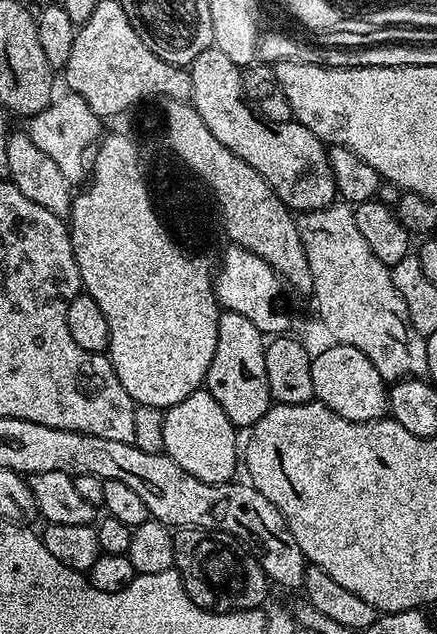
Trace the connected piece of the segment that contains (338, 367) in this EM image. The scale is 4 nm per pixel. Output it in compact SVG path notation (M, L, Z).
M334 342L333 347L325 347L312 356L311 385L316 402L327 405L339 417L352 423L366 423L386 418L389 409L387 380L379 377L379 369L351 345Z

